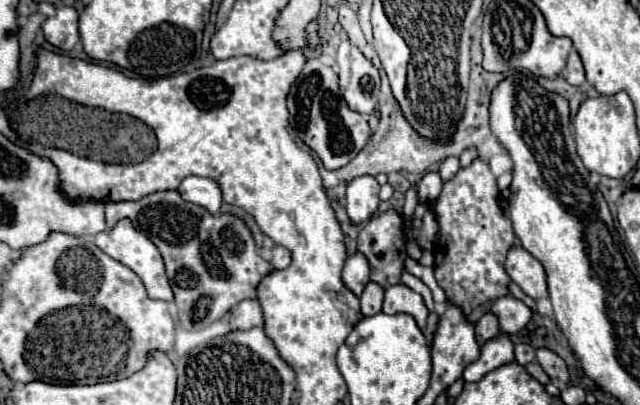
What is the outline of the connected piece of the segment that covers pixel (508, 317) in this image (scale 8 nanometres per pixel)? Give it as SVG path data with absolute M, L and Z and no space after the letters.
M506 294L498 300L492 302L492 308L490 308L498 320L500 320L500 330L506 332L506 334L516 334L520 332L532 318L532 310L518 298L514 298L512 294Z

